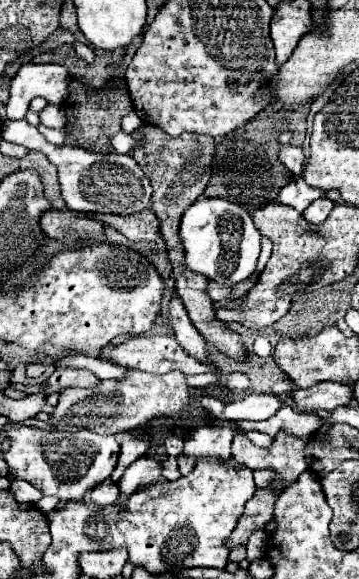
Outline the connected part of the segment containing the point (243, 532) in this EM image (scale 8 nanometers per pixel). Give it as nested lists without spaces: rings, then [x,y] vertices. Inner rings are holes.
[[[258,488],[254,492],[254,496],[246,502],[244,514],[238,518],[238,524],[230,534],[230,540],[226,540],[226,546],[230,550],[238,546],[246,546],[248,538],[254,532],[266,530],[266,524],[272,520],[276,498],[278,498],[278,490],[274,488]]]

